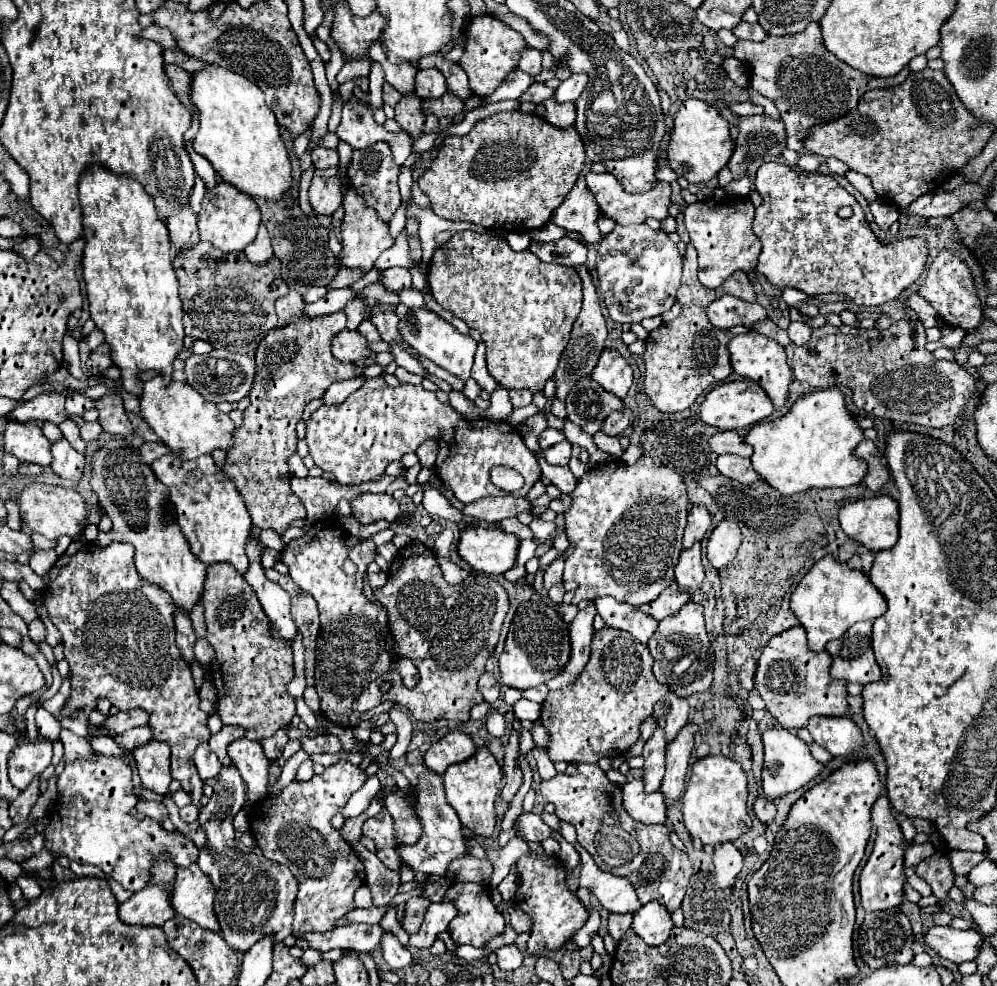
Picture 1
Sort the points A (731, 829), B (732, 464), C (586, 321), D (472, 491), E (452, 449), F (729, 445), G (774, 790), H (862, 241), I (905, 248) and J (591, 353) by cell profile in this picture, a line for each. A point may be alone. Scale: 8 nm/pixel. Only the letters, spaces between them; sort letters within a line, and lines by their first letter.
A
B
C J
D E
F
G
H I

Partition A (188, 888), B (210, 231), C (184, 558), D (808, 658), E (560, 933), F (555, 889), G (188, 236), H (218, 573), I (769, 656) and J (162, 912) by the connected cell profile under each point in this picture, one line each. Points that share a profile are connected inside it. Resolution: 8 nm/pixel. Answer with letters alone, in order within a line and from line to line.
A
B
C
D I
E F
G
H
J

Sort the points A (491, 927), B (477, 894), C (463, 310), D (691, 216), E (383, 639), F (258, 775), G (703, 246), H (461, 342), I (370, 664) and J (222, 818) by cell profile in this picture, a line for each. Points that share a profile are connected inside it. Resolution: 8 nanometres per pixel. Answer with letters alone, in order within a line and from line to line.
A B
C
D G
E I
F
H
J

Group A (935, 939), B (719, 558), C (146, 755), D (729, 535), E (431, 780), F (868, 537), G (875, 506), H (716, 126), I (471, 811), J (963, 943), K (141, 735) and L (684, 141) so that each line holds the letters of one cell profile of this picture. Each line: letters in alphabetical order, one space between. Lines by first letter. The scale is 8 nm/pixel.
A J
B D
C
E
F G
H L
I
K

